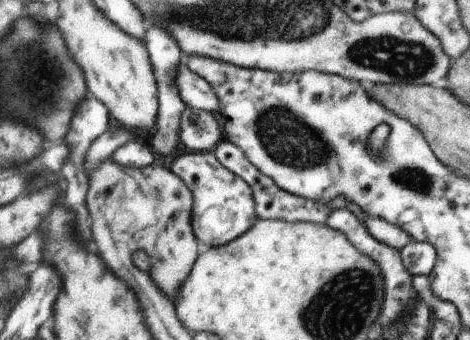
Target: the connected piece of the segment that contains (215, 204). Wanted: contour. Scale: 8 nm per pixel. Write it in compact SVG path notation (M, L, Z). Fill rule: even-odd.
M192 152L173 160L171 168L193 189L193 227L203 249L226 246L257 223L252 189L218 160L215 152Z

